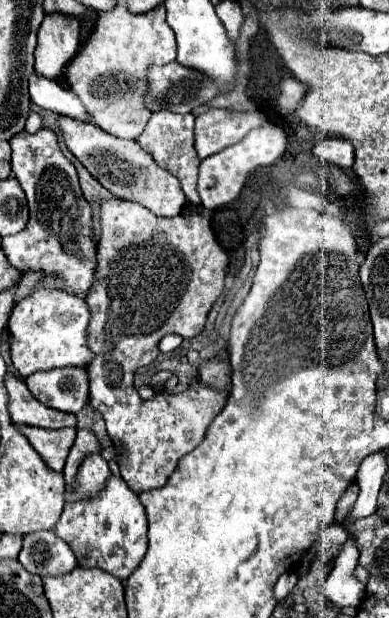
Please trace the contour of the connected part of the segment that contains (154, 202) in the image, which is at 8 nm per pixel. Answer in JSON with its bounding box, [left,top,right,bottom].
[58,117,188,217]

